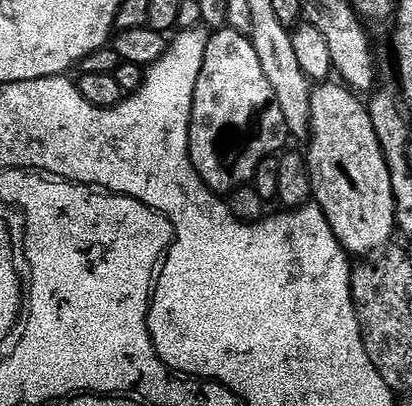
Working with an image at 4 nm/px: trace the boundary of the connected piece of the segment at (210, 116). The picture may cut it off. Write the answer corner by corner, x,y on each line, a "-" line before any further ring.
230,28
216,29
205,48
205,64
193,92
189,152
197,176
212,193
230,196
237,188
252,185
257,164
278,155
288,138
281,104
273,96
250,37

